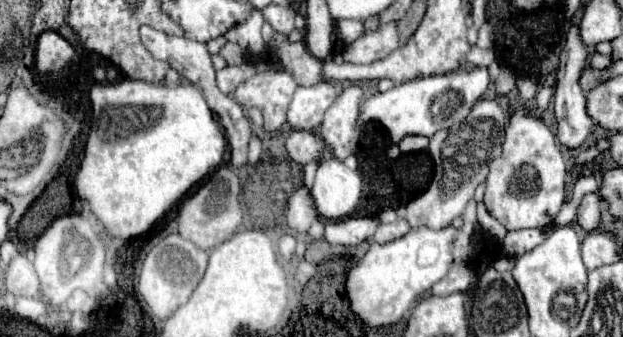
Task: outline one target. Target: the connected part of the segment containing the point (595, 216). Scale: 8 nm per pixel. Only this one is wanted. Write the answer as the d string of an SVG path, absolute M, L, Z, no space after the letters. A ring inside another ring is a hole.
M587 194L579 208L577 208L577 224L585 232L593 232L601 224L601 214L599 214L599 200L597 194Z

